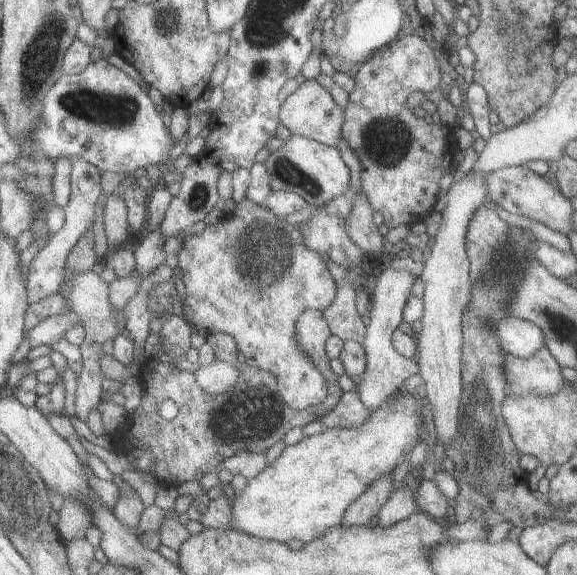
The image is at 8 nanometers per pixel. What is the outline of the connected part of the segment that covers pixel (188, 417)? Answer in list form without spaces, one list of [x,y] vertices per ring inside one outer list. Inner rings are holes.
[[[164,282],[157,286],[150,295],[150,306],[152,307],[154,317],[165,320],[161,336],[163,338],[165,354],[161,357],[151,357],[147,359],[147,363],[143,365],[140,381],[144,388],[143,402],[133,415],[130,421],[123,427],[129,429],[133,437],[129,441],[131,450],[135,448],[145,448],[151,450],[156,455],[156,468],[153,475],[155,479],[165,486],[178,486],[183,481],[199,481],[206,473],[221,469],[221,465],[225,460],[231,459],[233,456],[238,456],[243,452],[261,452],[266,453],[282,439],[285,439],[292,429],[305,427],[313,421],[319,421],[322,417],[334,410],[339,405],[339,400],[343,395],[343,390],[339,387],[339,376],[331,367],[332,357],[328,352],[329,338],[334,334],[332,327],[325,317],[324,311],[319,308],[311,308],[305,311],[298,321],[298,342],[302,346],[312,360],[318,365],[318,368],[325,374],[327,381],[330,382],[330,396],[319,405],[304,410],[298,410],[291,407],[279,391],[278,377],[269,370],[252,366],[247,361],[239,361],[238,341],[231,334],[225,332],[215,332],[209,334],[209,343],[215,349],[215,357],[226,362],[231,361],[234,366],[237,366],[243,372],[242,379],[239,382],[239,387],[235,387],[231,393],[227,395],[210,394],[202,388],[198,382],[198,377],[195,373],[182,371],[173,364],[175,357],[185,357],[191,351],[191,325],[183,315],[183,301],[179,299],[179,291],[175,286],[175,282]],[[165,399],[173,399],[179,405],[179,414],[172,420],[164,419],[159,415],[159,407]]]

